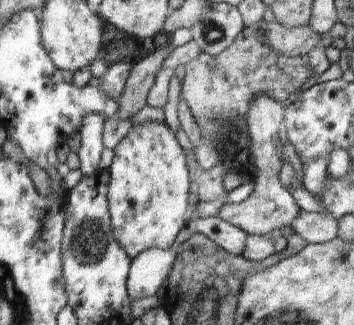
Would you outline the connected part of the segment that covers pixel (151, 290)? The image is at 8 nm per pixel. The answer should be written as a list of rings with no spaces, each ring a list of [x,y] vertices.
[[[154,247],[133,259],[126,281],[130,301],[153,297],[167,279],[175,258],[175,250]]]

